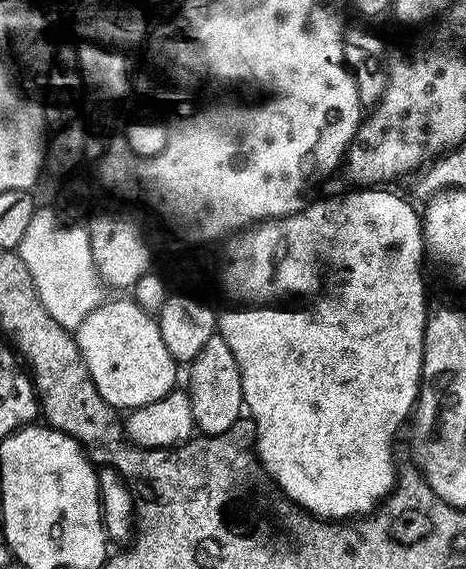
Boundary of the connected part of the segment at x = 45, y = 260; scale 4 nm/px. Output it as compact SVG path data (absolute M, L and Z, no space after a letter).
M52 208L45 212L43 209L42 219L33 222L30 230L26 230L26 238L22 238L18 251L26 262L26 270L30 270L30 278L34 278L40 300L54 322L58 322L63 328L75 330L94 309L100 307L105 299L106 288L90 250L87 227L83 223L80 225L80 222L64 224L65 217L57 212Z

